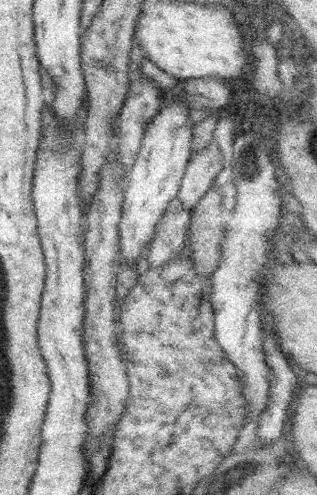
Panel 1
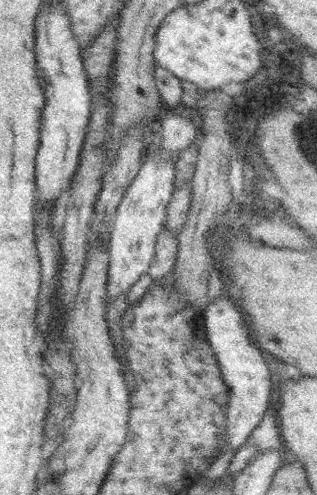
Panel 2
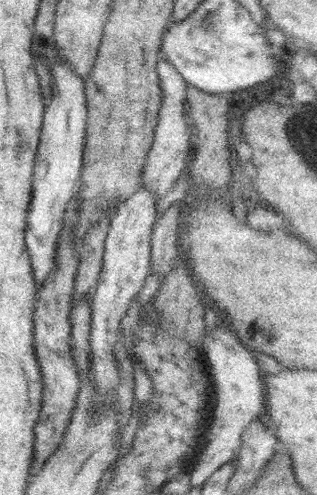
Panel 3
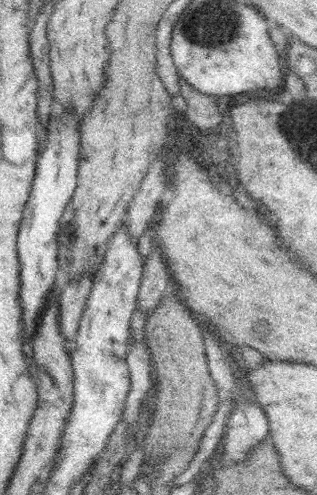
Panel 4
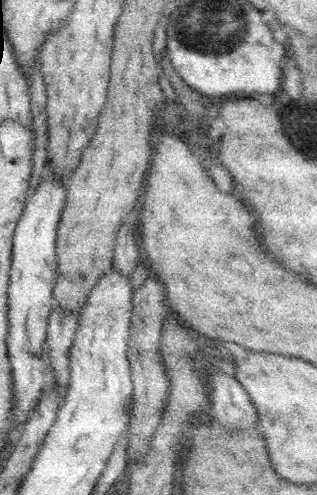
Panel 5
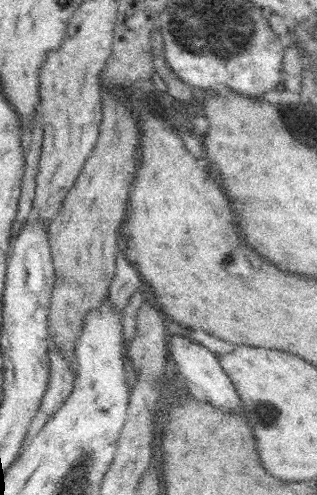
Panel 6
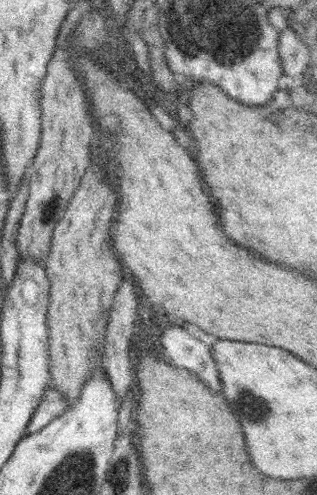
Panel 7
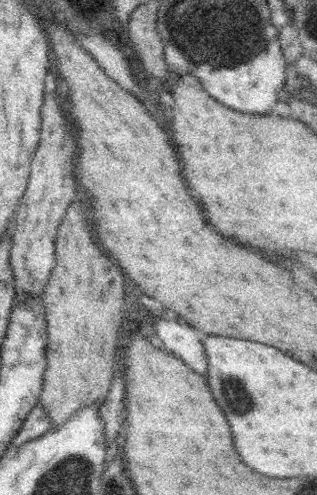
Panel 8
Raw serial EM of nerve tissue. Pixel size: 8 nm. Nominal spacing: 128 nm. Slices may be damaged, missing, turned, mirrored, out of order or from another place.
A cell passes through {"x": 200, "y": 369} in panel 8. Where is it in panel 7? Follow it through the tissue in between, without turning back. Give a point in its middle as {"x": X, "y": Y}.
{"x": 182, "y": 349}

